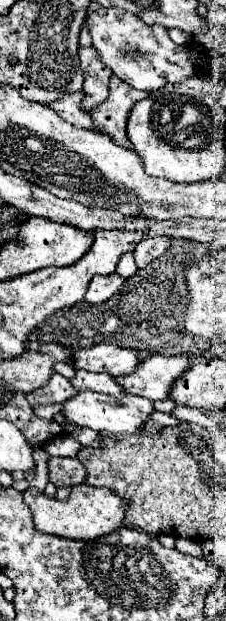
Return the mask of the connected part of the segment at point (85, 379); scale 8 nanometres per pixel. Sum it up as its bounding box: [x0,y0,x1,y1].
[70,371,126,397]

